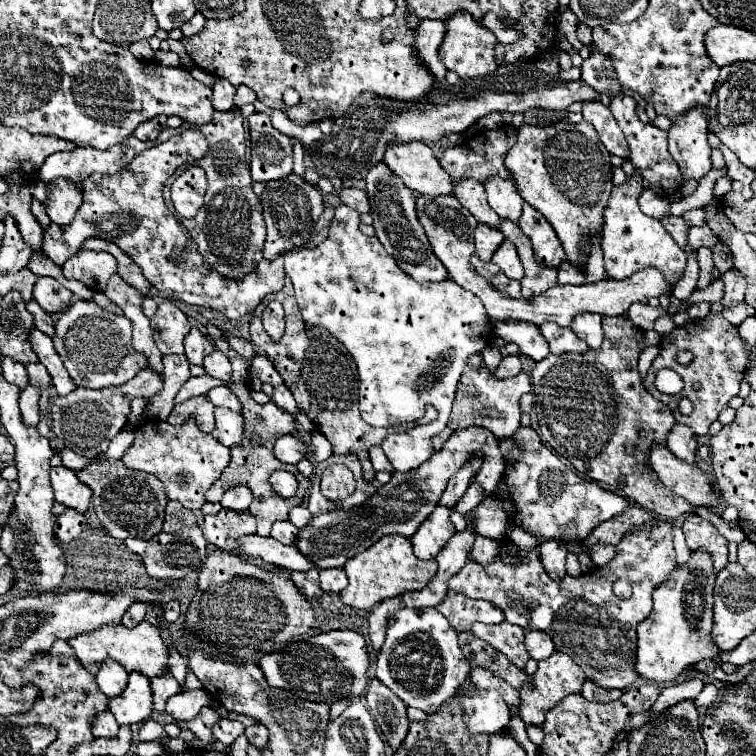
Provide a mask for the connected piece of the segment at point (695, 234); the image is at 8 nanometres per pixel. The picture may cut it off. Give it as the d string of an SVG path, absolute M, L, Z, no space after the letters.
M690 227L688 239L690 239L690 245L694 249L698 249L698 247L714 247L718 243L718 237L710 231L710 227Z

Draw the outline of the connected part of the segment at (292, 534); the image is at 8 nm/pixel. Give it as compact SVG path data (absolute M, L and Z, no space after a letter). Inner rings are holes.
M276 521L274 527L272 527L270 537L274 537L276 541L280 541L284 545L292 545L296 541L298 533L300 533L300 529L294 527L290 521Z

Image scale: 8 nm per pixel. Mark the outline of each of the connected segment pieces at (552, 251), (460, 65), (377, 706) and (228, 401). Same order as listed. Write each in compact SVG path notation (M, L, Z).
M524 203L524 211L520 215L518 227L522 233L530 239L536 261L544 267L558 267L562 261L566 261L562 243L558 241L558 235L554 233L552 225L528 203Z
M454 11L446 23L446 35L440 45L440 61L446 65L446 69L456 71L460 77L476 77L476 75L490 75L496 71L498 63L494 59L494 47L496 37L480 23L472 19L468 11Z
M376 677L370 681L370 689L366 695L366 709L378 723L384 739L392 747L392 751L398 751L400 743L404 743L408 735L410 719L406 715L406 705L384 687Z
M220 385L220 387L214 387L206 393L206 397L210 399L210 403L214 407L228 407L232 411L240 411L240 401L238 397L226 387L226 385Z

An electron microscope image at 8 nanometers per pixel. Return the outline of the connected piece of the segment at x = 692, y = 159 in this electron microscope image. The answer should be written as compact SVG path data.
M704 107L684 111L672 121L668 131L668 151L678 163L684 179L702 179L710 169L710 145L706 141L708 121Z

